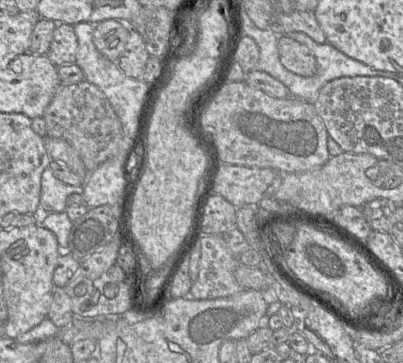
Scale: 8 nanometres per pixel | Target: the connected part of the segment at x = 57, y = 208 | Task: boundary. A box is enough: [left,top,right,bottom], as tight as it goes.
[40,167,81,214]

